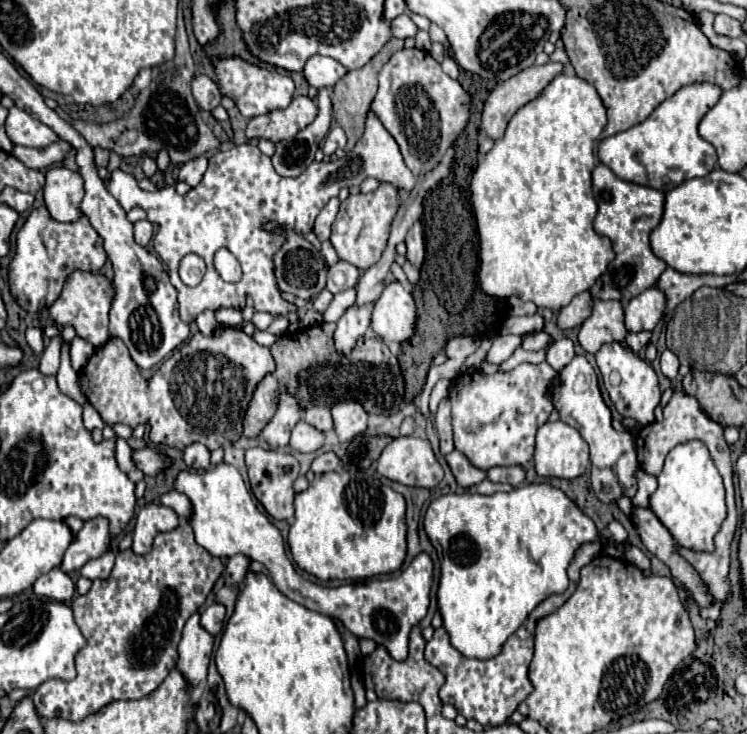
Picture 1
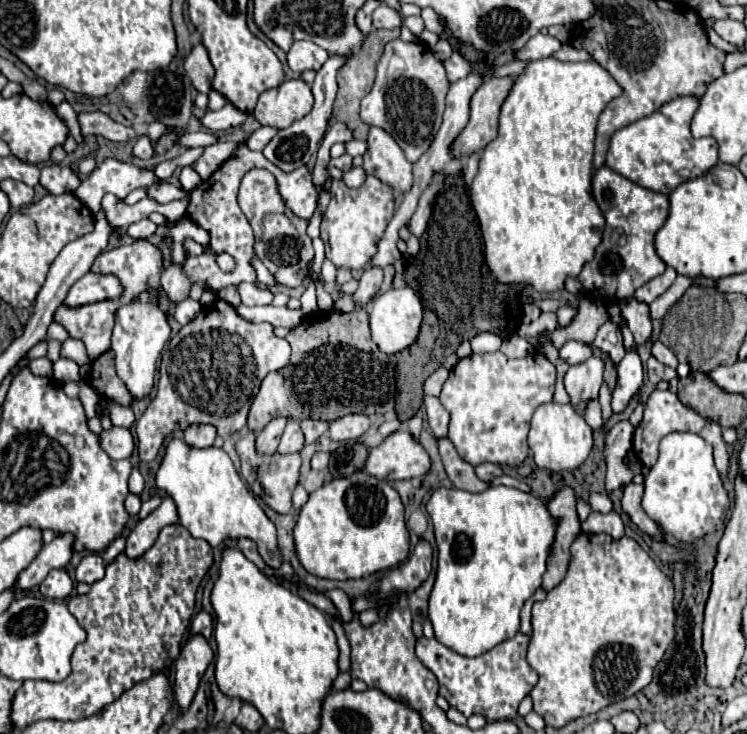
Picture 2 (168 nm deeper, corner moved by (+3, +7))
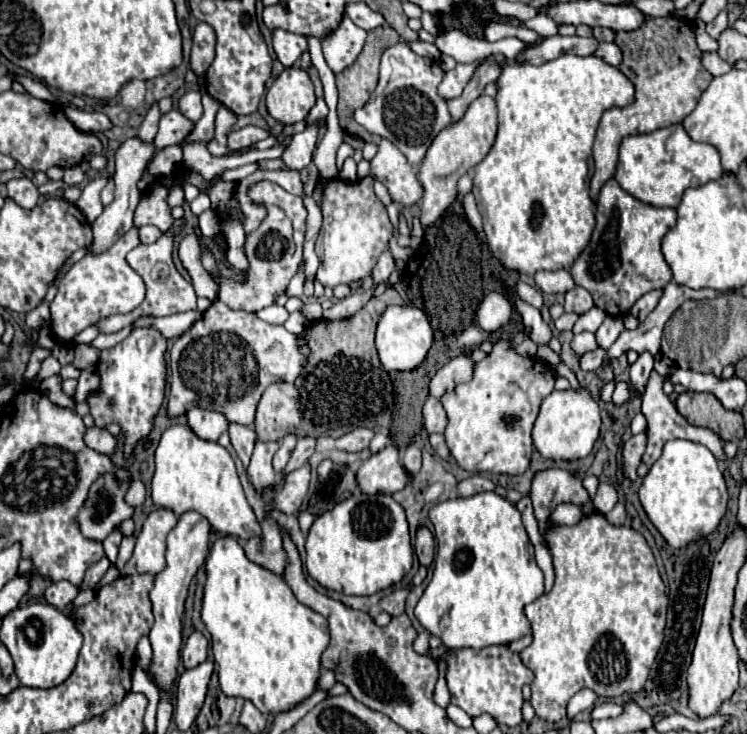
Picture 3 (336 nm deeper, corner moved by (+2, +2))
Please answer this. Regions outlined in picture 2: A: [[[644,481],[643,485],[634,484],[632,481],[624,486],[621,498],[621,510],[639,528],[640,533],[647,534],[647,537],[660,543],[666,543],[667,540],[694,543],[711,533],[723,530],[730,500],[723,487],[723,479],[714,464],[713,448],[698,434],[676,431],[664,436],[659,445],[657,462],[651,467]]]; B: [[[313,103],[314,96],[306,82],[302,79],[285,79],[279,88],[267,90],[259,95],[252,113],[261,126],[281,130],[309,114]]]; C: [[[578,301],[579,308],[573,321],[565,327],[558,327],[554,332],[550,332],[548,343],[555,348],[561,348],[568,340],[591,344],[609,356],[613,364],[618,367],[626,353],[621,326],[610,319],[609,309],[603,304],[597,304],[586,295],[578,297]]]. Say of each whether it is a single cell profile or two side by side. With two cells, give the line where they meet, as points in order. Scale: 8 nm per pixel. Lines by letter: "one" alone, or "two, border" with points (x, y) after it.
A: two, border (643, 484), (640, 506), (662, 529), (667, 539)
B: one
C: two, border (610, 320), (607, 320), (596, 331), (592, 344)

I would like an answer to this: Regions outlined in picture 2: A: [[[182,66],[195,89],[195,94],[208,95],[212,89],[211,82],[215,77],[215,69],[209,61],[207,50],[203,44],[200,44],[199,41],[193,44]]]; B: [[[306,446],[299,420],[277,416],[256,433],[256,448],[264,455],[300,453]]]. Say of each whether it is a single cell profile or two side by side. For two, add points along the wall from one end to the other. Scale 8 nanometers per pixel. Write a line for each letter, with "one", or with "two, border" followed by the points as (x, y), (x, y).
A: one
B: two, border (287, 419), (279, 439), (278, 451)

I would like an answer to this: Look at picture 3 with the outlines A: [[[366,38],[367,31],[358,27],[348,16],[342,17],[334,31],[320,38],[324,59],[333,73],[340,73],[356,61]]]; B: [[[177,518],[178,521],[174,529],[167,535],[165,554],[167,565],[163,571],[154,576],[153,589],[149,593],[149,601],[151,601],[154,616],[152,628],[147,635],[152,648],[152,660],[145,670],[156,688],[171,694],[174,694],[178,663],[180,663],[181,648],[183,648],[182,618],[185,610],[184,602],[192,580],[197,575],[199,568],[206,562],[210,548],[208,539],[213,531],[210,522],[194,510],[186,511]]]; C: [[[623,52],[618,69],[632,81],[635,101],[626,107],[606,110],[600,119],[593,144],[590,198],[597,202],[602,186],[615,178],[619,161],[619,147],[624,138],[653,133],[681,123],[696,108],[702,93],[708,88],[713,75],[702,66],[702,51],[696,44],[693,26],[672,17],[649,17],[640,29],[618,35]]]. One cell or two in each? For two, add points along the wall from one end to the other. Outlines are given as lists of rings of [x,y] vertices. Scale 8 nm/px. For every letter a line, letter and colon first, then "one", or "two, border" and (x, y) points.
A: one
B: one
C: one

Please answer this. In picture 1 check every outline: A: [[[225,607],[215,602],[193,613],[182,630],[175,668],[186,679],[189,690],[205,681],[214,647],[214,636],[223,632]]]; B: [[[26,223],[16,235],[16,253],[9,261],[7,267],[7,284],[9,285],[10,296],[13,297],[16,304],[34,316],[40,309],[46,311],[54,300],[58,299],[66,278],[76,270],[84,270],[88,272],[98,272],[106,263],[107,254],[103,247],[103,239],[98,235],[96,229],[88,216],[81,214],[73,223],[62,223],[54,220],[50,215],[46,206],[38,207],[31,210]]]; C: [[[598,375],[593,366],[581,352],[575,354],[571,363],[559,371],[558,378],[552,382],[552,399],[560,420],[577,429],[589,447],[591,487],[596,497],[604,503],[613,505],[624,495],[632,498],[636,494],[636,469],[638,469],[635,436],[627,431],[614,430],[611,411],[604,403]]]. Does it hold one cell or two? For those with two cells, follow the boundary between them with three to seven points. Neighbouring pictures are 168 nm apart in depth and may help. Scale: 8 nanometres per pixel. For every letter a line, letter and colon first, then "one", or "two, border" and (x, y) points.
A: two, border (200, 611), (199, 624), (213, 636)
B: one
C: one

